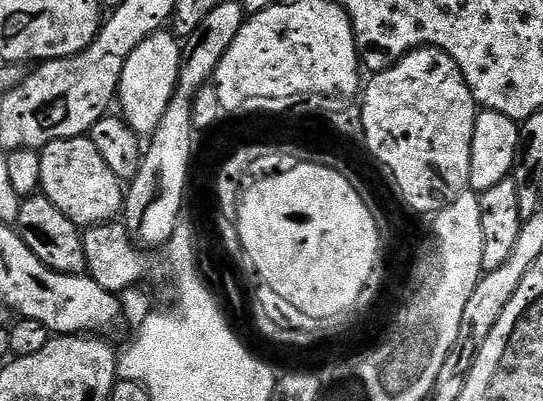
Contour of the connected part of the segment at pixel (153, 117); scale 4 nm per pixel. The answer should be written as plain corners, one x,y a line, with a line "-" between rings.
167,29
154,31
145,37
145,41
141,41
141,45
137,45
137,49
133,49
133,53
129,53
125,69
121,69
117,103
123,106
122,118
140,137
150,137
161,117
165,117
165,109
169,109
169,101
179,80
179,68
184,60
185,51
180,40

